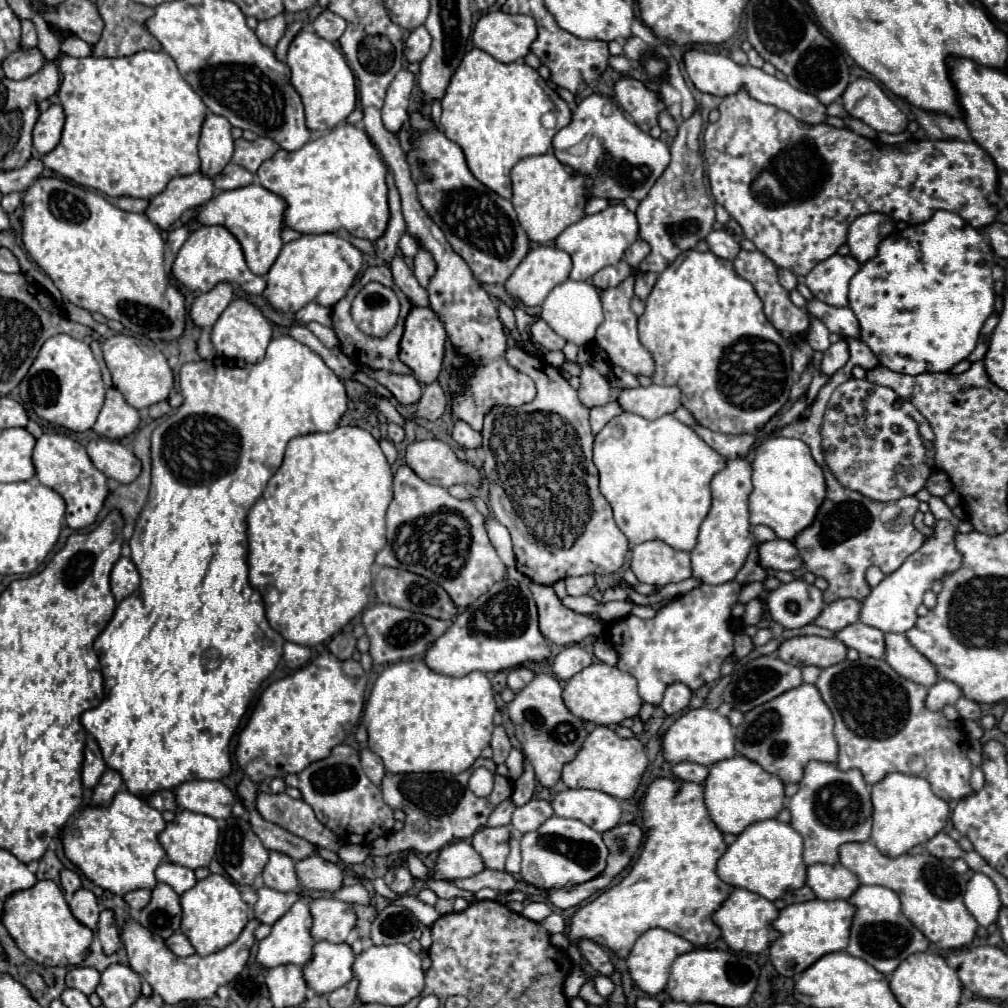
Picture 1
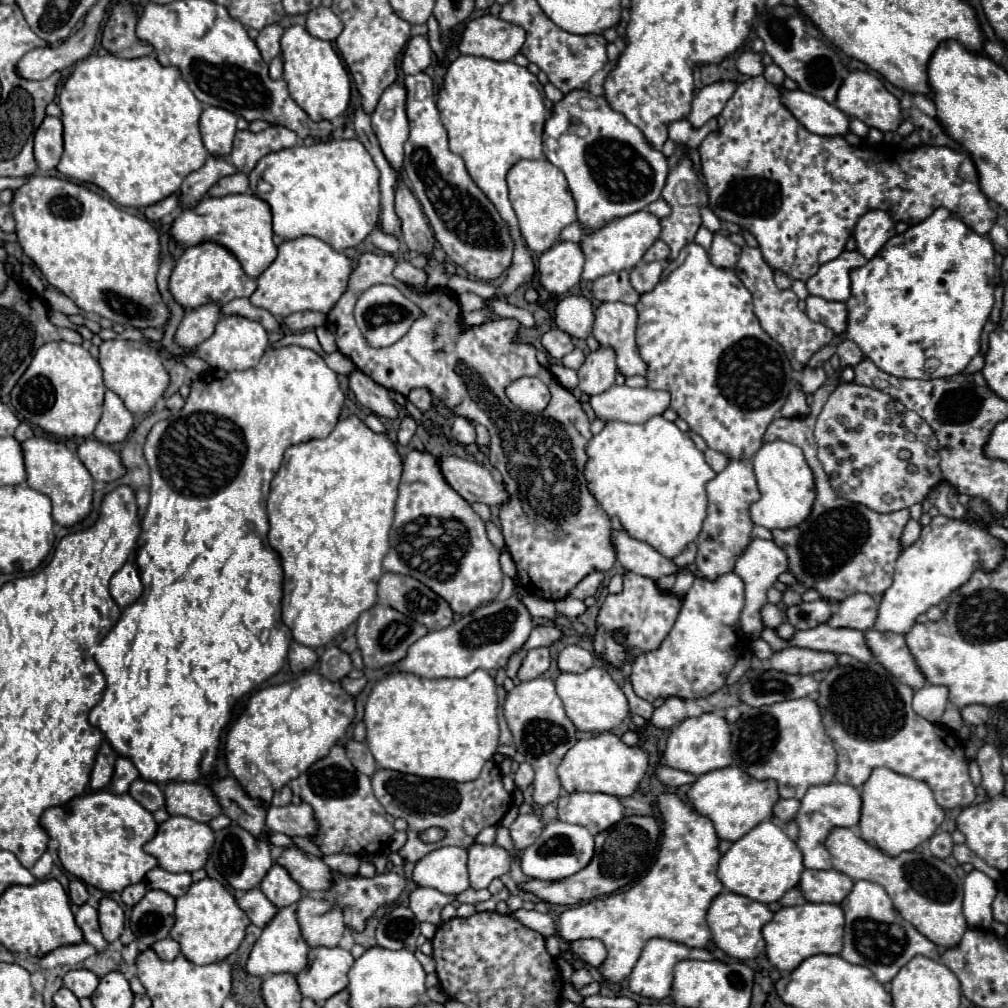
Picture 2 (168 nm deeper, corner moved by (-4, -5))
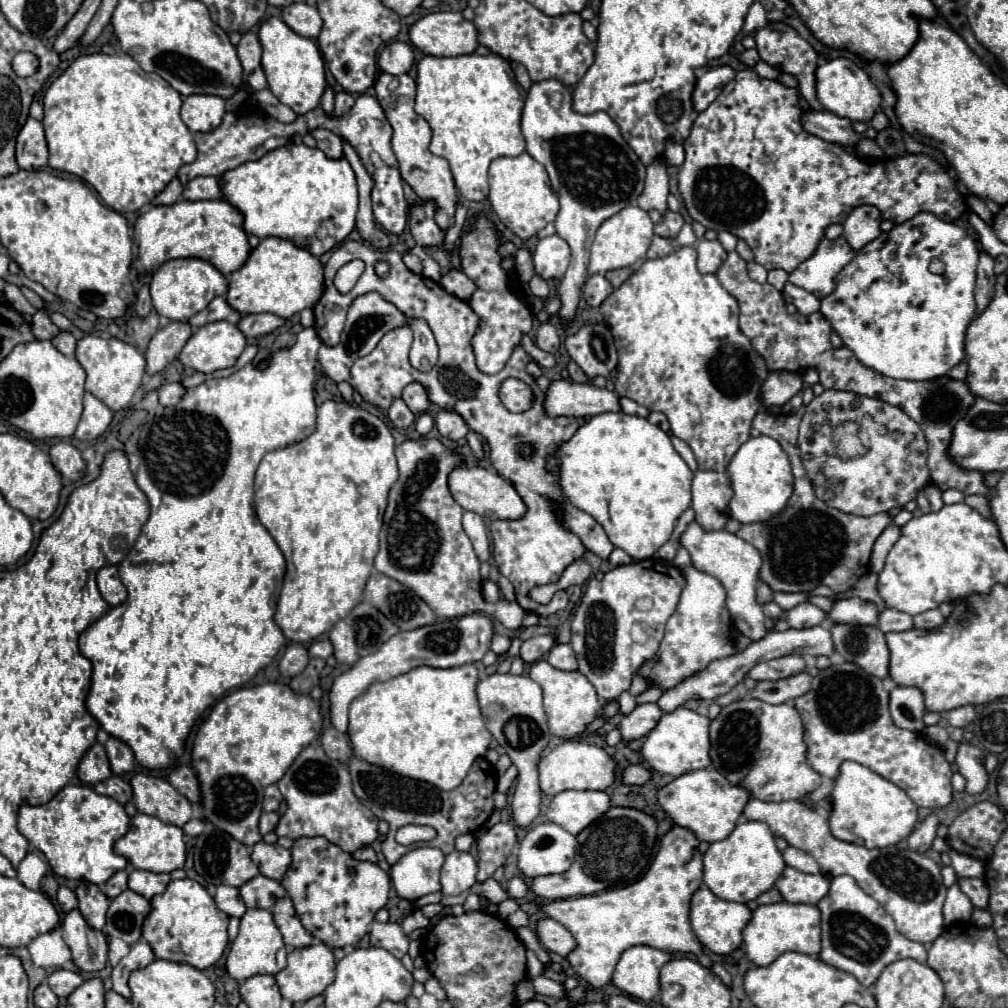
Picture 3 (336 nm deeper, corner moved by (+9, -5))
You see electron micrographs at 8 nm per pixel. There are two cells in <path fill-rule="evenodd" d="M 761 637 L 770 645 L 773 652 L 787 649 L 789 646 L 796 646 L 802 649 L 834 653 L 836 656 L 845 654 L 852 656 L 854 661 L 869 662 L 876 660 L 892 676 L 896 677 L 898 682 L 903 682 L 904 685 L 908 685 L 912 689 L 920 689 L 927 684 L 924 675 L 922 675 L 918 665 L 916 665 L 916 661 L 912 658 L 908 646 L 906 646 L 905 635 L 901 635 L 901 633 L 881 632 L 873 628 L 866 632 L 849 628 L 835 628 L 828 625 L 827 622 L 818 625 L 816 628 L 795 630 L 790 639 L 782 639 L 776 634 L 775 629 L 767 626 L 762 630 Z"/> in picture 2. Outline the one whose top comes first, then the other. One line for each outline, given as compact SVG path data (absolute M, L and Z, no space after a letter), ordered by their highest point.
M822 623L816 628L795 630L790 639L782 639L775 629L765 627L761 634L762 639L770 645L773 652L796 646L802 649L813 649L852 656L853 660L861 662L873 661L872 650L868 649L864 631L849 628L835 628Z
M872 628L864 632L864 637L868 649L872 650L873 660L883 665L898 682L903 682L915 690L927 684L906 646L905 635Z

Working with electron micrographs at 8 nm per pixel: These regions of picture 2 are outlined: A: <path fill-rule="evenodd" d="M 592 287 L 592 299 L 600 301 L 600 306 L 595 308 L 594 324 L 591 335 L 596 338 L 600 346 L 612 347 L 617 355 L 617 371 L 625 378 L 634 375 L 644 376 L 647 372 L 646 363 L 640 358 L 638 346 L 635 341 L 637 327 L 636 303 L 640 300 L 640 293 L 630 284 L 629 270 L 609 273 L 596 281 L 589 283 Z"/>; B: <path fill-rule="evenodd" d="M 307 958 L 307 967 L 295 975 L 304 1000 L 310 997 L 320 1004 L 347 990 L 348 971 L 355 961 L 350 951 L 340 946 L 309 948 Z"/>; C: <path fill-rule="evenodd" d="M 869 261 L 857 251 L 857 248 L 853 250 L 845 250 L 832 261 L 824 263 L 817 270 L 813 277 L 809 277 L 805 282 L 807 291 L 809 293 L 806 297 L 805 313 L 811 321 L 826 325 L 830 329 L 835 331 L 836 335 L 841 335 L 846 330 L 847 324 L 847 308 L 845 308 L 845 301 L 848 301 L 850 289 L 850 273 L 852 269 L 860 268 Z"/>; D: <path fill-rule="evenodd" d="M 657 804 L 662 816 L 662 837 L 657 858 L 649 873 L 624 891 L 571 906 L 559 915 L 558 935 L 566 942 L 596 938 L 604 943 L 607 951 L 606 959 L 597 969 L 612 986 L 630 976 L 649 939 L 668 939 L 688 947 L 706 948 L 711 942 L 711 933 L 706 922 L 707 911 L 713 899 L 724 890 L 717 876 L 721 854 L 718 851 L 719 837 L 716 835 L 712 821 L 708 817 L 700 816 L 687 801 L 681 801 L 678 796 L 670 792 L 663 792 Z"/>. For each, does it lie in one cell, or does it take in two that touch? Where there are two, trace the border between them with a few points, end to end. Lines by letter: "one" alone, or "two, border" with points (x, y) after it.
A: two, border (601, 302), (620, 301), (634, 306)
B: one
C: two, border (809, 294), (816, 294), (827, 300), (844, 302)
D: one

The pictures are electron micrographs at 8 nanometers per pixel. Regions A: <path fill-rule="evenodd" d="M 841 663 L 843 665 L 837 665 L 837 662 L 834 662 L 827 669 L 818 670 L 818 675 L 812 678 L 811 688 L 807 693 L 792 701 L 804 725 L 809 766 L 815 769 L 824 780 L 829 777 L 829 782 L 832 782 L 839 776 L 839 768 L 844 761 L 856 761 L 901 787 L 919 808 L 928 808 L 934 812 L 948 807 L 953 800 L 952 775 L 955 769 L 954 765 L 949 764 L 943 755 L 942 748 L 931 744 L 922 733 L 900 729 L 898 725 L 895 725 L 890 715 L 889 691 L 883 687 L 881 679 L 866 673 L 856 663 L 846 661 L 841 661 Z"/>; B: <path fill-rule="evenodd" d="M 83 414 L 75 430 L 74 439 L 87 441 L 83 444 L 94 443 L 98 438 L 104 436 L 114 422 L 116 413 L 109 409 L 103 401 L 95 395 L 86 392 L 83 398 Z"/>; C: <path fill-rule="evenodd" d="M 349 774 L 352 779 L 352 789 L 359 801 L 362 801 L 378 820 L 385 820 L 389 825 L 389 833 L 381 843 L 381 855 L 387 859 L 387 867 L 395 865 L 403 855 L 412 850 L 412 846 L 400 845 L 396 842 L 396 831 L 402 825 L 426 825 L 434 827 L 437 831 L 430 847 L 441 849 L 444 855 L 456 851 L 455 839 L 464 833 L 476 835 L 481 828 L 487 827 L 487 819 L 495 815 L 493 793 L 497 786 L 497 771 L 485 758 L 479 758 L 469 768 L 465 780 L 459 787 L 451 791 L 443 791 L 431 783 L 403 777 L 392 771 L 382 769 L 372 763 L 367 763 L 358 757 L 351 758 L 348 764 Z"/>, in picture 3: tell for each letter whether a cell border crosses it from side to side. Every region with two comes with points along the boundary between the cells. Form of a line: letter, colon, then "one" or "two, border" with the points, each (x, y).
A: one
B: one
C: one

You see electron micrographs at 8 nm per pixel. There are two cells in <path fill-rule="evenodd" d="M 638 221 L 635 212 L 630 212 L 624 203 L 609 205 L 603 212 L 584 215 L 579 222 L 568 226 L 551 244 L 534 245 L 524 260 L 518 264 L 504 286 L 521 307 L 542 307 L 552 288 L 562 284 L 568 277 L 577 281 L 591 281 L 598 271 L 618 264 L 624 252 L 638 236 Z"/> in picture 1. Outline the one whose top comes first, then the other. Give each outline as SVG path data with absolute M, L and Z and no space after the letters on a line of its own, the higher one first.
M624 203L609 205L603 212L584 215L579 222L568 226L552 243L554 247L569 254L572 268L569 277L577 281L591 281L598 271L606 266L618 264L624 252L638 236L638 221L635 212L630 212Z
M551 243L534 245L524 260L518 264L512 275L506 279L504 286L521 307L542 307L546 296L552 288L562 284L569 277L572 268L572 259L569 254L554 247Z

